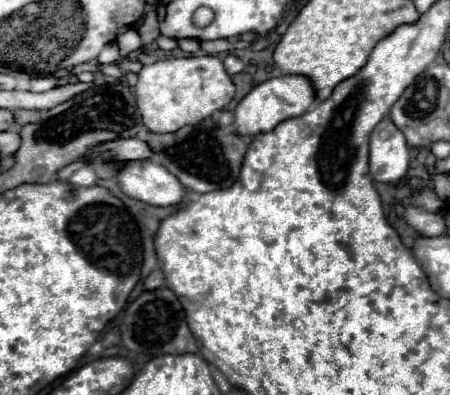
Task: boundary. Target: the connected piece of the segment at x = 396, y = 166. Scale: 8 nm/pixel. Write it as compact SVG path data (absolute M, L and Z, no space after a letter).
M383 118L369 140L369 172L375 182L393 184L399 182L409 168L409 148L403 132Z

